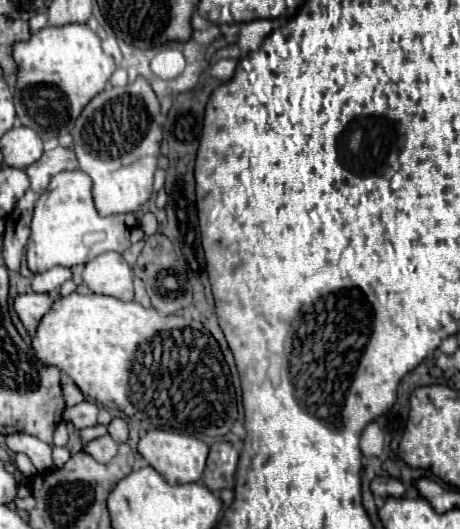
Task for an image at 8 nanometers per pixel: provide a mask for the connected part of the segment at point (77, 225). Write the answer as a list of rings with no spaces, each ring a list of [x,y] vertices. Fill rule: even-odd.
[[[65,170],[51,178],[45,194],[35,204],[31,236],[27,244],[27,262],[33,274],[47,272],[53,266],[79,266],[87,264],[101,252],[125,252],[129,242],[129,230],[135,226],[133,214],[113,214],[101,218],[91,198],[91,178],[81,170]]]

